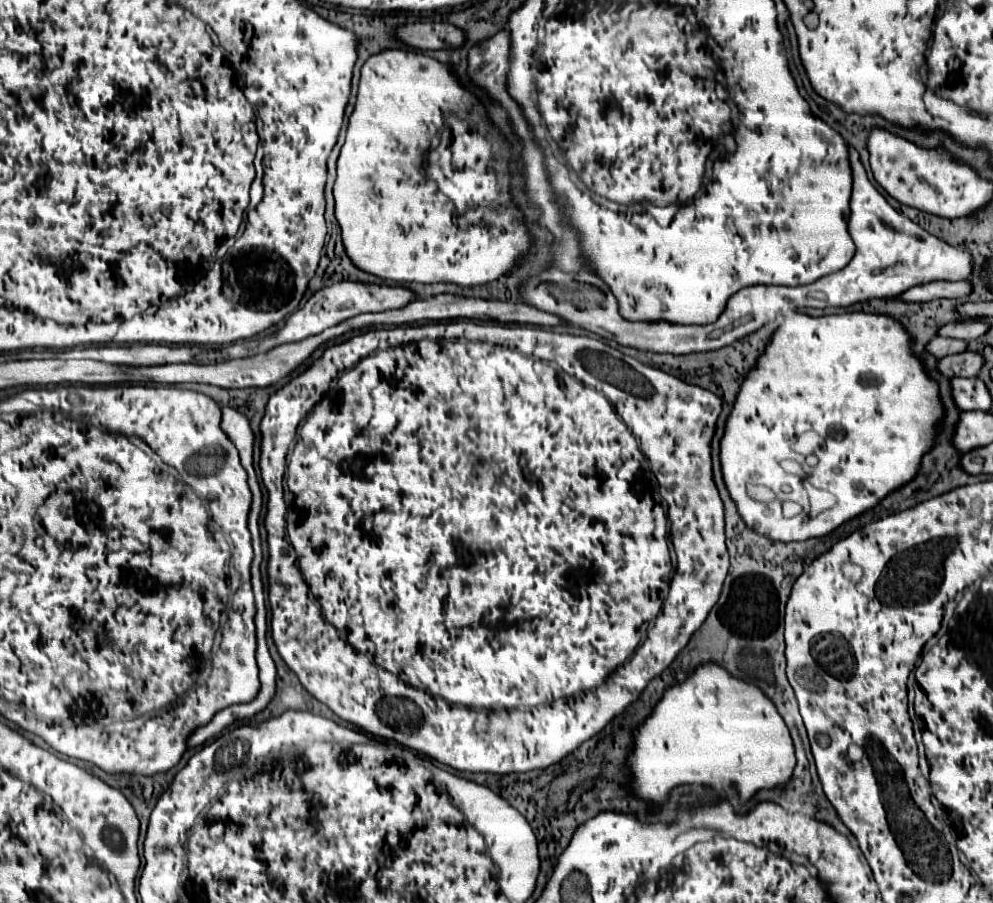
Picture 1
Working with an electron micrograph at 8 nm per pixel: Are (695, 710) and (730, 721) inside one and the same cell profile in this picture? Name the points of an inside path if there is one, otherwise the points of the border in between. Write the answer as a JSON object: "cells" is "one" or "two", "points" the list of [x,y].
{"cells":"one","points":[[713,716]]}

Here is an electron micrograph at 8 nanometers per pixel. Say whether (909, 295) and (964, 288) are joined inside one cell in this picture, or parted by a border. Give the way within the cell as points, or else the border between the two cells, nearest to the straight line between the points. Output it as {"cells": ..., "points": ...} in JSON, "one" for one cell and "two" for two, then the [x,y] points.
{"cells":"one","points":[[937,293]]}

